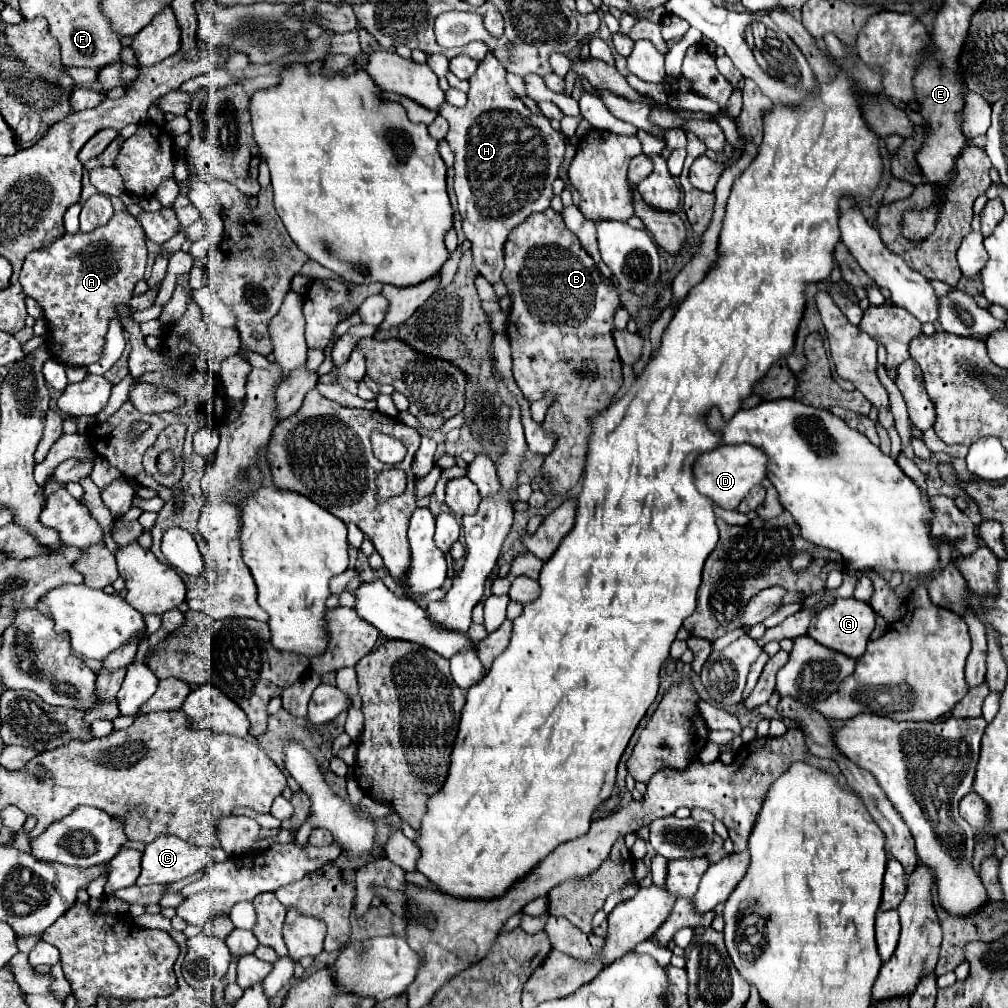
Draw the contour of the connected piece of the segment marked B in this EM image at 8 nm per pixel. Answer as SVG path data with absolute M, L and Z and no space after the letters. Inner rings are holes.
M552 208L528 216L528 220L516 226L504 246L506 268L502 280L510 290L512 308L508 314L506 336L512 346L512 372L514 380L530 402L536 402L544 392L554 392L556 402L548 408L544 428L556 434L556 448L544 462L544 476L550 480L556 494L564 494L580 480L586 464L590 418L602 414L614 394L622 386L622 362L614 344L614 314L620 306L620 294L616 284L606 280L596 262L582 248L580 240L566 228L562 216Z

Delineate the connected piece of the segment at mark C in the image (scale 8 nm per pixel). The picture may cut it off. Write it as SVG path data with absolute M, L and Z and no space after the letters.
M164 834L146 844L142 856L142 872L136 884L172 884L208 864L212 864L210 848L192 846L172 834Z

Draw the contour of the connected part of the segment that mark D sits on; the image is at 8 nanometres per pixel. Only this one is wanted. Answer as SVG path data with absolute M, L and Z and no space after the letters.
M722 444L714 450L702 452L692 464L692 472L694 472L694 484L704 496L712 498L718 506L726 510L736 510L742 498L750 492L750 488L766 478L766 456L764 452L758 452L758 448L752 448L748 444L740 446Z

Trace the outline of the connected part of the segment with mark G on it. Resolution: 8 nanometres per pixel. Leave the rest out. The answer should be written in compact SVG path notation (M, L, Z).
M838 598L832 606L820 610L808 628L808 636L820 642L822 646L828 646L848 658L858 660L866 652L866 644L870 640L870 634L876 626L876 612L868 602L860 602L856 598Z

